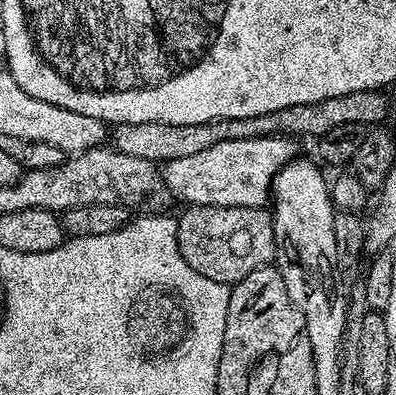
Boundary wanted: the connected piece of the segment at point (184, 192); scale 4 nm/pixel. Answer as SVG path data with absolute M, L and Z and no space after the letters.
M262 135L259 139L237 139L236 141L220 141L212 145L212 149L203 149L200 153L192 153L192 157L180 157L176 161L165 164L164 178L167 192L171 196L179 195L183 204L203 207L204 205L220 205L221 207L266 207L272 199L274 176L283 165L299 154L293 138L277 135Z

